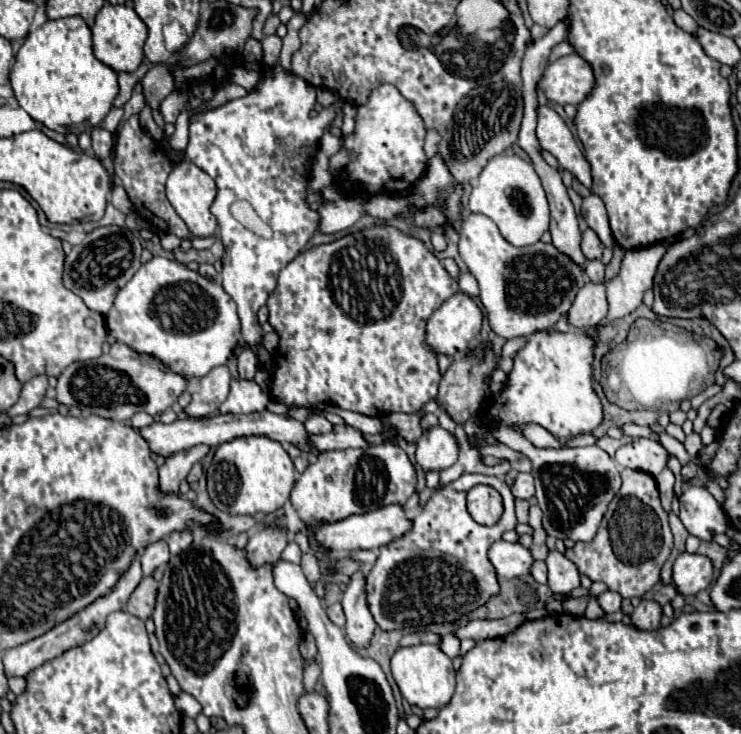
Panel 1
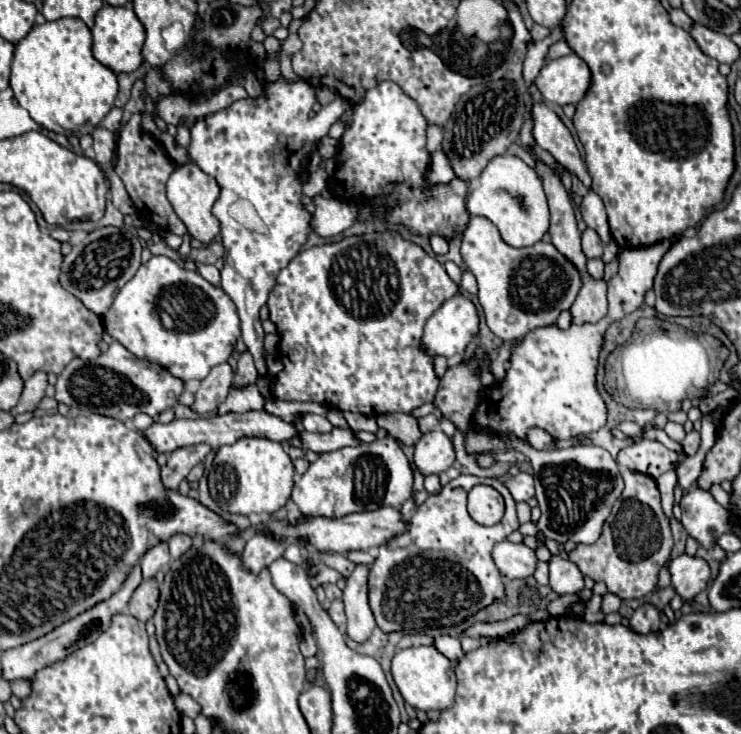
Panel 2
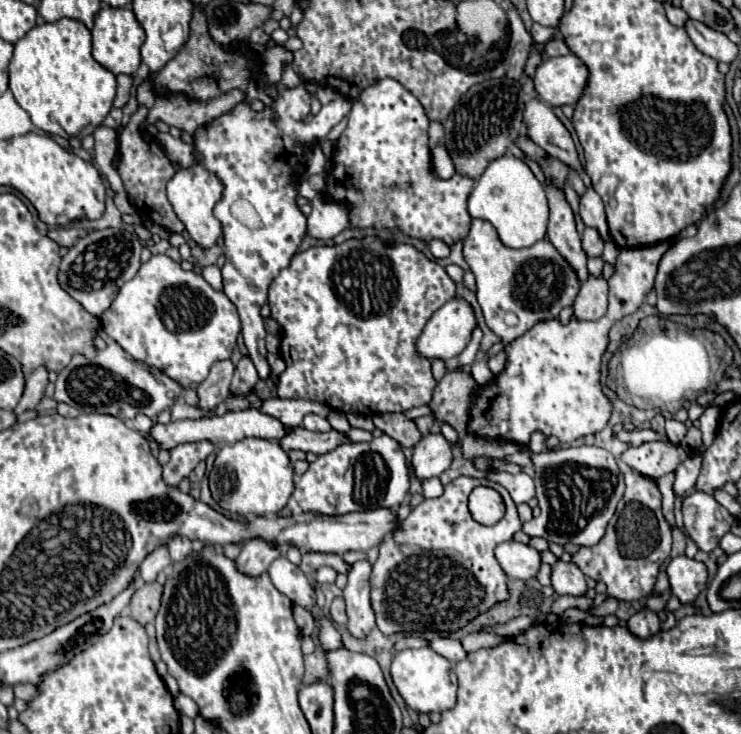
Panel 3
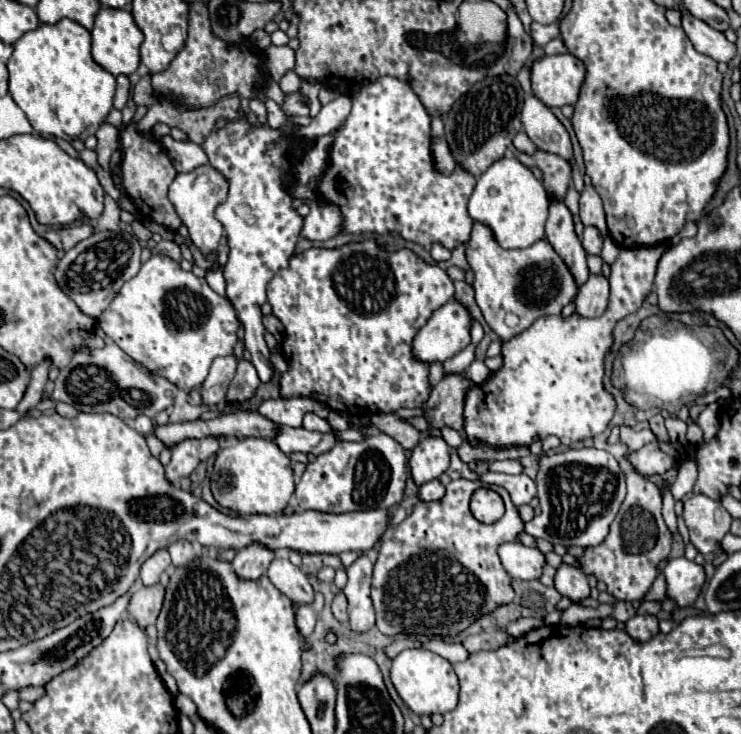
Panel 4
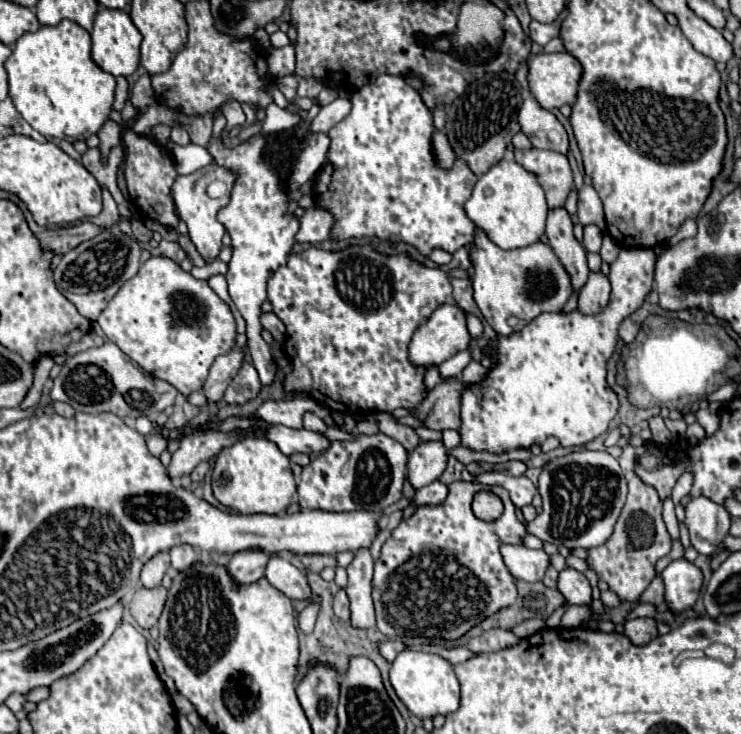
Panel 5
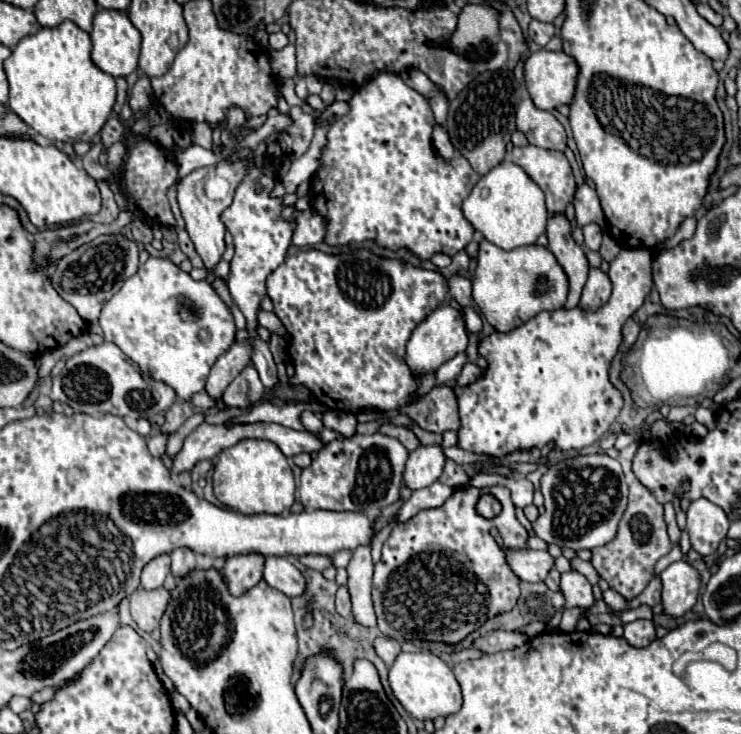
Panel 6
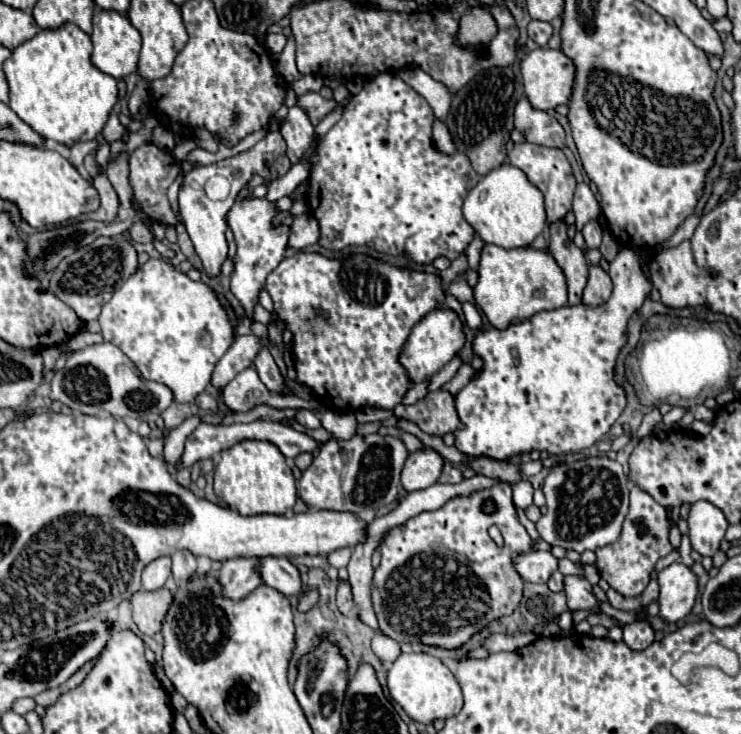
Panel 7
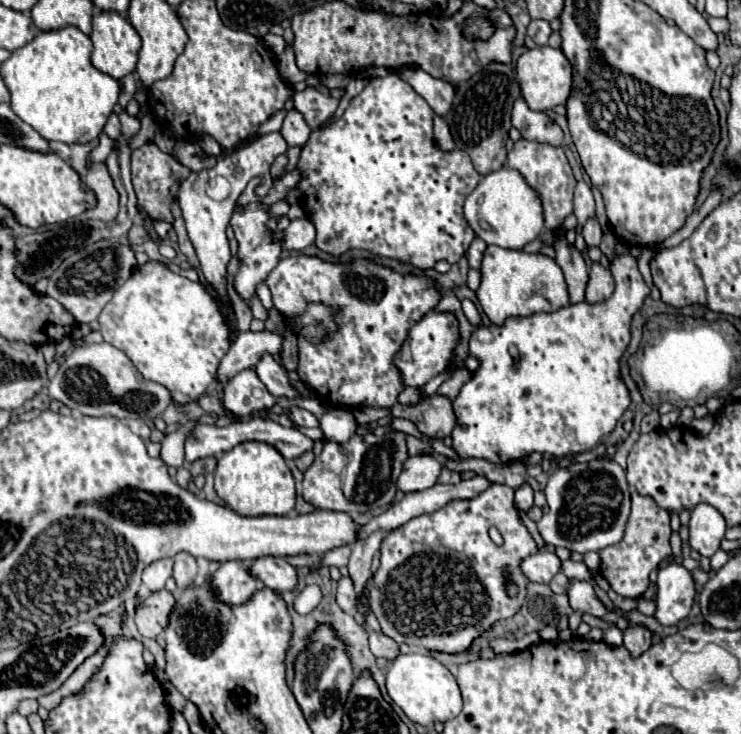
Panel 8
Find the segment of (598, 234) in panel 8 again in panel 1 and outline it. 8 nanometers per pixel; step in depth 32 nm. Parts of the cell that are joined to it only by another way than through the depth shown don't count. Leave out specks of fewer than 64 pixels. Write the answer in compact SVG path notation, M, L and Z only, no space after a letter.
M590 228L582 234L582 252L586 256L586 260L600 260L602 258L602 250L604 244L600 244L600 238L596 236L596 232L592 232Z

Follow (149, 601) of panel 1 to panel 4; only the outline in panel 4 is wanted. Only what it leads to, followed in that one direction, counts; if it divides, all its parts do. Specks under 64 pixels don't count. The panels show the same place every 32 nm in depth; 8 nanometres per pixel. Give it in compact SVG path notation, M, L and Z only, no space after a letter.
M162 584L138 586L138 590L130 598L128 612L142 628L146 628L156 622L156 616L160 614L160 608L162 608L162 600L164 600Z

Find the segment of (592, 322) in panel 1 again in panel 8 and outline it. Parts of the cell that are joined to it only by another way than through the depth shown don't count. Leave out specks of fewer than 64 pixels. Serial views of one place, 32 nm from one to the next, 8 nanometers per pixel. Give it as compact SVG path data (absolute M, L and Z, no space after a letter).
M598 262L590 266L590 280L588 280L588 286L586 286L586 302L588 304L598 304L598 302L604 302L608 296L612 296L612 274L600 266Z

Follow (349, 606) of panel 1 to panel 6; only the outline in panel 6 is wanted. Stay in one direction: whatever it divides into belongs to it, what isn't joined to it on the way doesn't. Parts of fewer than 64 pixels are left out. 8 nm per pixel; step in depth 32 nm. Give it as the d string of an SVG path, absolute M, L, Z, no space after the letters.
M370 546L356 548L346 570L348 570L348 592L352 600L354 622L362 626L376 626L376 616L370 598L372 570L374 570L370 558Z

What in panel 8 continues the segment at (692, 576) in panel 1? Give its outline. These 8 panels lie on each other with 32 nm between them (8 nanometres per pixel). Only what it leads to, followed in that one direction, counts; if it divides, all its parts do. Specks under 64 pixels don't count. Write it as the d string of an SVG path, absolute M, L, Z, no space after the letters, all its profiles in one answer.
M670 564L658 572L656 584L656 618L664 626L678 624L694 604L696 586L692 574L682 564Z

